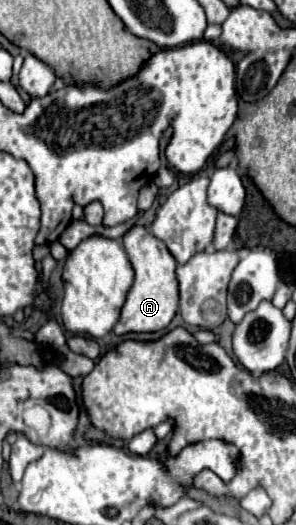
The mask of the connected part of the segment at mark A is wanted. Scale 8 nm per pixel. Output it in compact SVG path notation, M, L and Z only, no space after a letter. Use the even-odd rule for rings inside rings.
M135 225L135 227L127 229L125 235L121 237L121 241L123 241L123 247L135 269L135 281L127 293L125 305L121 309L121 317L113 331L117 335L131 333L131 331L133 333L159 331L159 329L167 327L169 321L173 319L173 315L177 313L177 305L179 305L179 289L177 289L177 279L175 279L177 263L175 263L173 255L169 253L167 245L163 245L163 241L159 241L143 225Z

